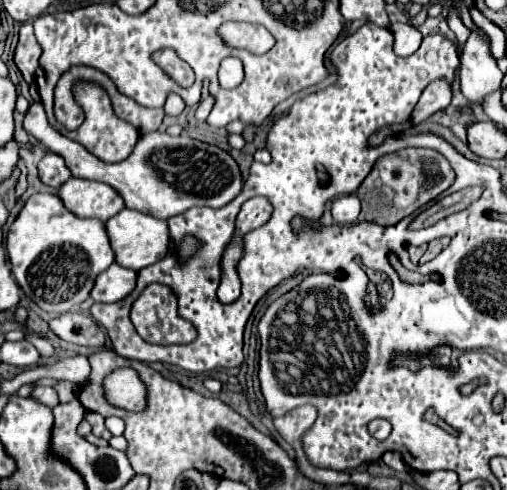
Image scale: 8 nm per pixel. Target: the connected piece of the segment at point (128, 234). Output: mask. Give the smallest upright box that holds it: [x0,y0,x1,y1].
[105,209,169,271]

